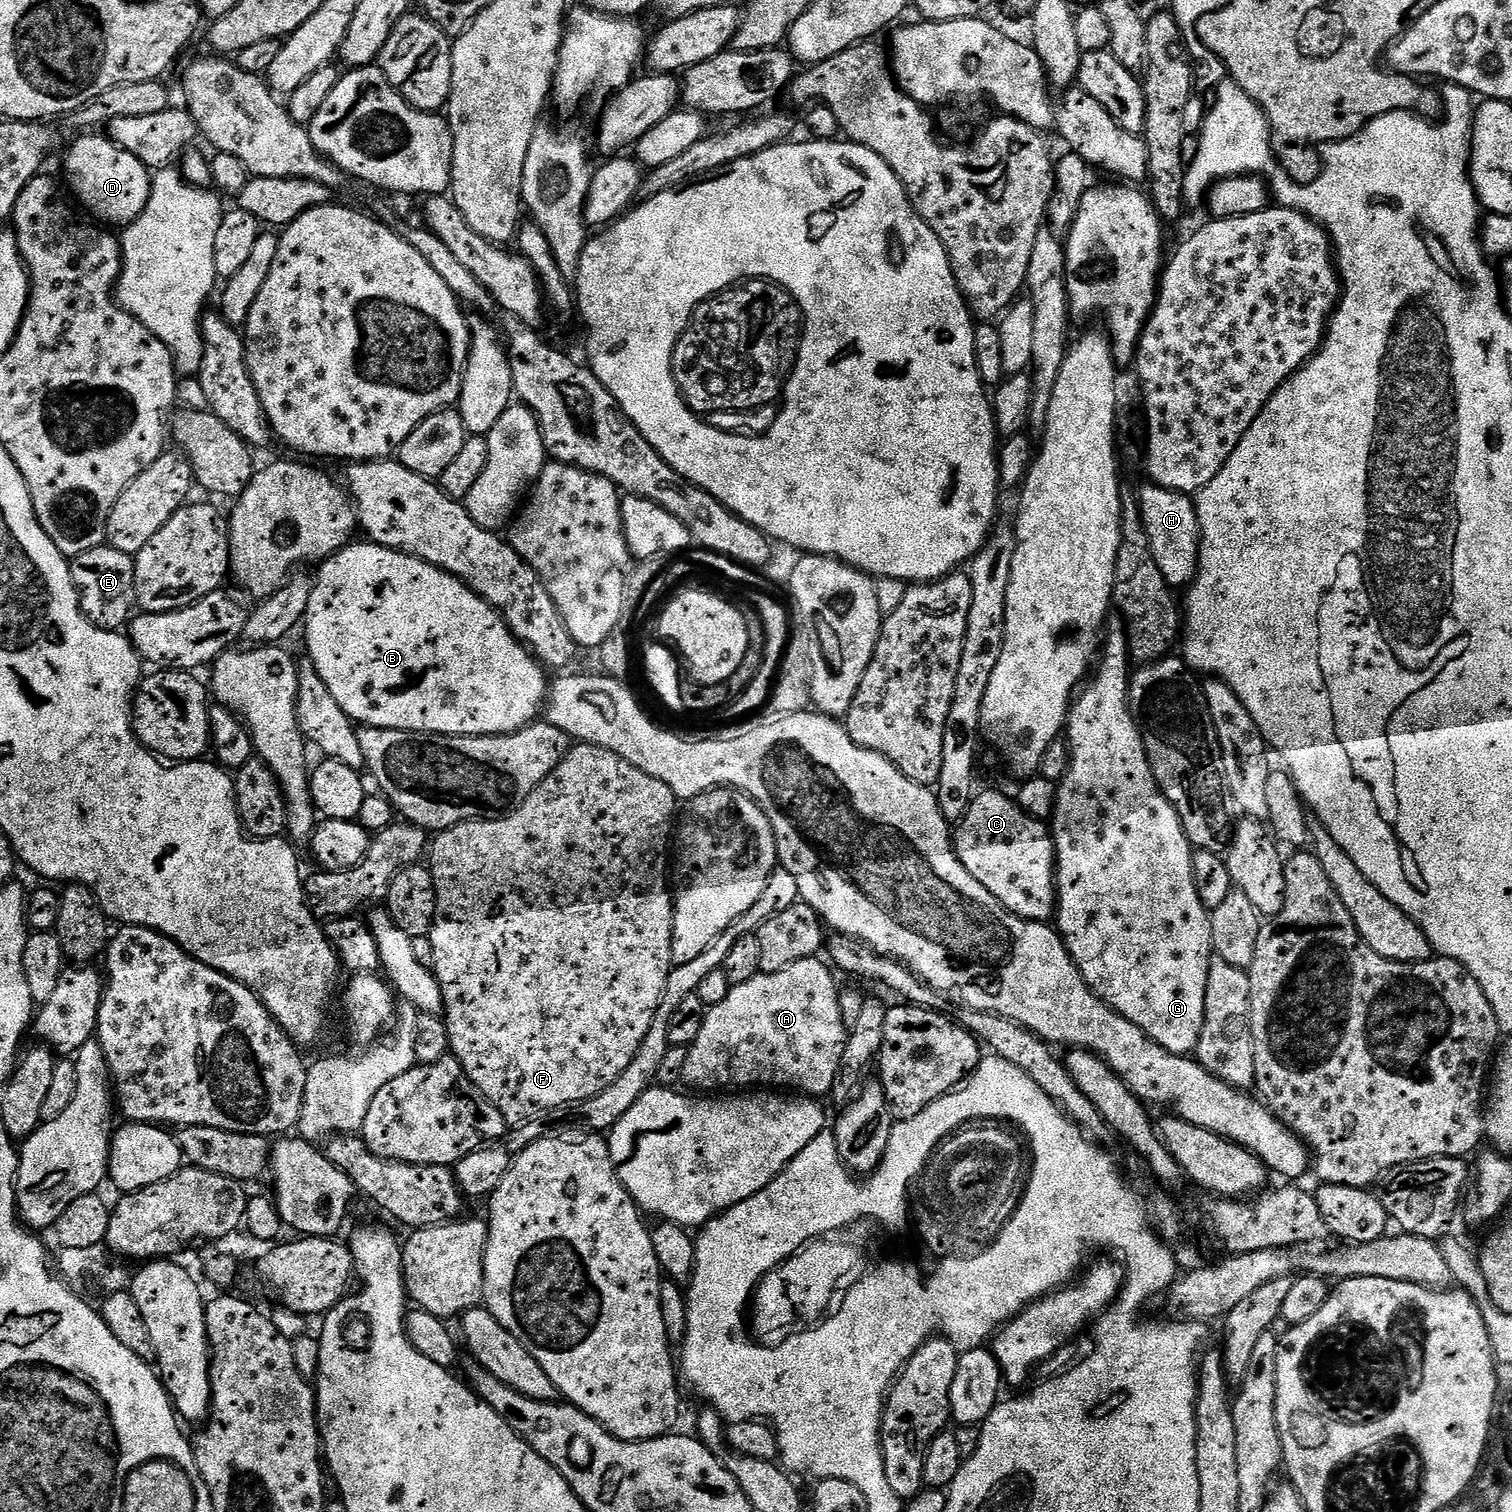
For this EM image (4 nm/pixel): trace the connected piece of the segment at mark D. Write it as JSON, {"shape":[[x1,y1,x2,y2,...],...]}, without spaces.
{"shape":[[107,135,77,136,80,137,69,146,68,153,64,156,64,176,72,187,71,195,78,201,79,207,101,225,133,224,142,214,142,210,146,210,146,202,152,193,149,168,138,158,134,158,134,154,122,150,114,141,109,140]]}

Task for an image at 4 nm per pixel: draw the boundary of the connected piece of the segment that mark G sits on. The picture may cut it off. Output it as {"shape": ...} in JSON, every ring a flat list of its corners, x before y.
{"shape":[[1123,631,1110,632,1107,633,1106,639,1103,641,1098,663,1095,665,1090,679,1083,685,1082,691,1073,699,1072,706,1068,709,1066,743,1070,759,1068,770,1064,773,1064,779,1059,781,1056,790,1056,809,1050,821,1052,840,1056,843,1056,914,1054,924,1064,940,1064,944,1068,947,1072,960,1078,966,1082,978,1096,996,1105,1000,1115,1012,1122,1014,1122,1018,1130,1018,1130,1022,1134,1022,1134,1026,1141,1028,1149,1038,1156,1040,1158,1046,1162,1046,1179,1056,1187,1056,1195,1053,1206,1014,1206,978,1210,974,1210,962,1214,955,1212,950,1212,917,1209,909,1202,906,1202,898,1198,898,1198,890,1194,886,1193,846,1182,830,1178,810,1174,810,1174,806,1170,806,1168,799,1160,793,1160,787,1148,761,1144,735,1140,733,1140,728,1136,724,1128,705,1128,682,1130,679,1128,664,1130,665,1130,657,1127,635]]}

